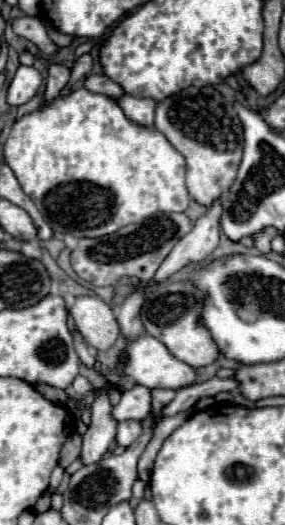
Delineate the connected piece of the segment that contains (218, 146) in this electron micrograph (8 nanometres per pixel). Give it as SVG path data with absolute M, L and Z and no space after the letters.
M190 87L182 89L156 105L154 127L168 137L168 141L186 159L186 187L200 205L212 205L212 201L228 191L234 183L238 165L242 161L242 123L232 103L222 97L214 87Z

